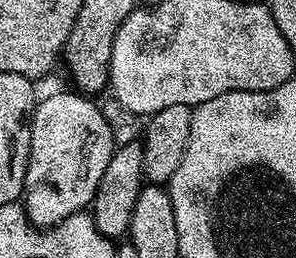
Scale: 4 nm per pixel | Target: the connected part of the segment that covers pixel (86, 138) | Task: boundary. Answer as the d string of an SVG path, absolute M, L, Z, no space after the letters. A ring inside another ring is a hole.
M60 91L45 99L43 96L32 113L22 206L33 227L47 229L66 217L81 214L96 196L106 161L110 161L114 150L110 125L102 117L100 103L72 91Z

